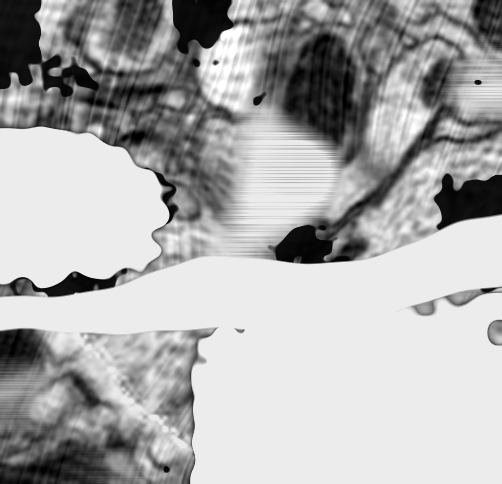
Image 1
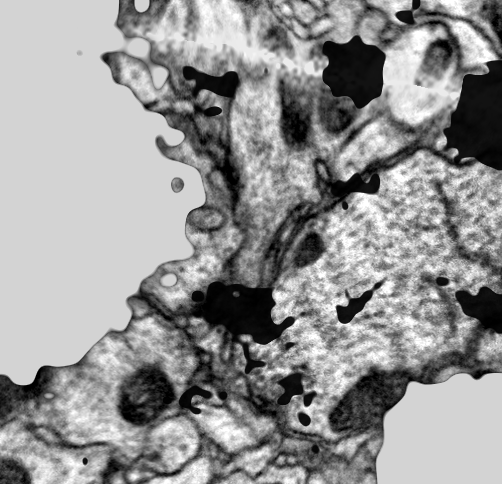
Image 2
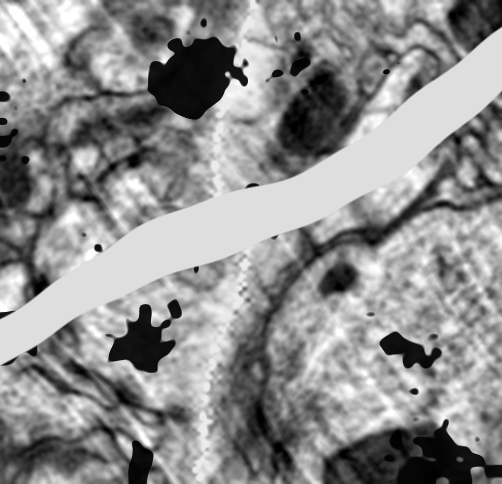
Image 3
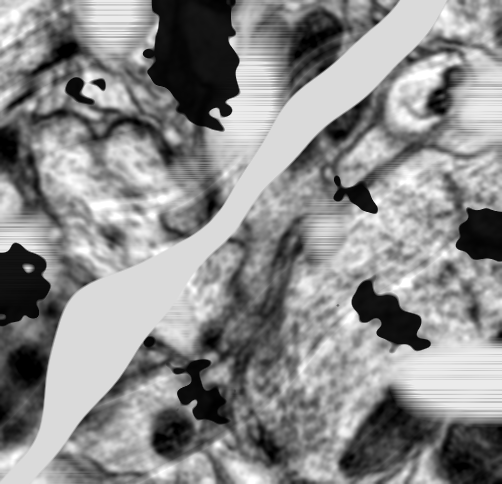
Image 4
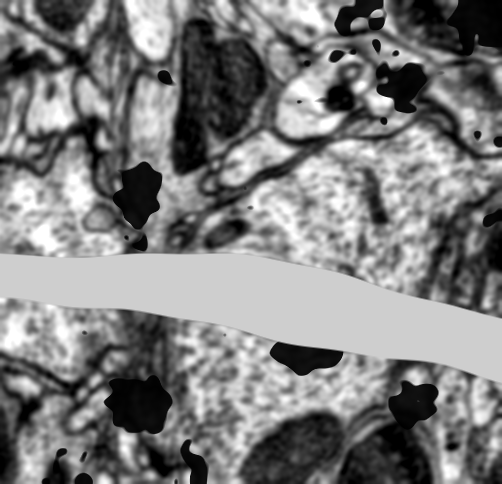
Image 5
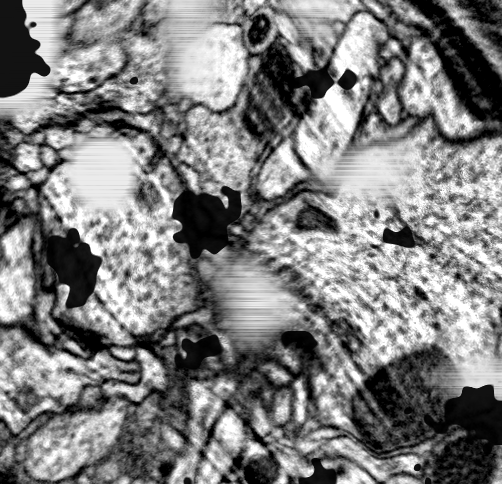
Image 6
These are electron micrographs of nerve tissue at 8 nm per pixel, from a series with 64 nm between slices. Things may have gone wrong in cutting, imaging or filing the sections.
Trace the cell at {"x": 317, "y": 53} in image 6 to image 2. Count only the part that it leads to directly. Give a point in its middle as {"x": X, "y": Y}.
{"x": 373, "y": 23}

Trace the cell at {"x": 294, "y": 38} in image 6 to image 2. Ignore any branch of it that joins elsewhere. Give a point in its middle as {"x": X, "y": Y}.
{"x": 304, "y": 12}

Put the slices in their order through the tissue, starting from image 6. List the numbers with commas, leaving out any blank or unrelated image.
6, 3, 1, 5, 4, 2

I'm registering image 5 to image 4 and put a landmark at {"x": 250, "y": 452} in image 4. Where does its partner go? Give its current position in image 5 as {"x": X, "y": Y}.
{"x": 139, "y": 478}

